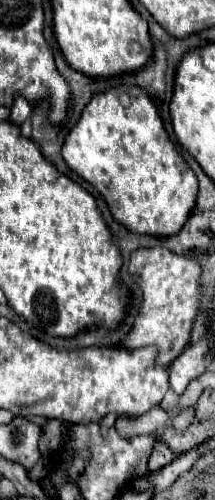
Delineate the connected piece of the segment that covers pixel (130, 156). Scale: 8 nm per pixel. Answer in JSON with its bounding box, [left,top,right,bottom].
[63,87,199,237]

